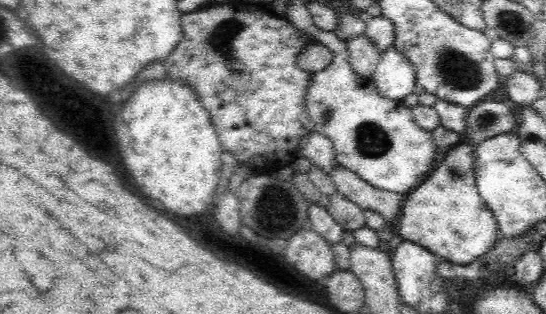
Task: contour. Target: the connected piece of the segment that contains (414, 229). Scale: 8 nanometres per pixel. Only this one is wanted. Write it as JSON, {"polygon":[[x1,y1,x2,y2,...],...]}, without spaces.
{"polygon":[[458,144,422,184,406,193,398,215,398,231,403,240,415,242,438,259,456,265,478,259,498,243,496,220,476,187,474,163,474,147]]}

